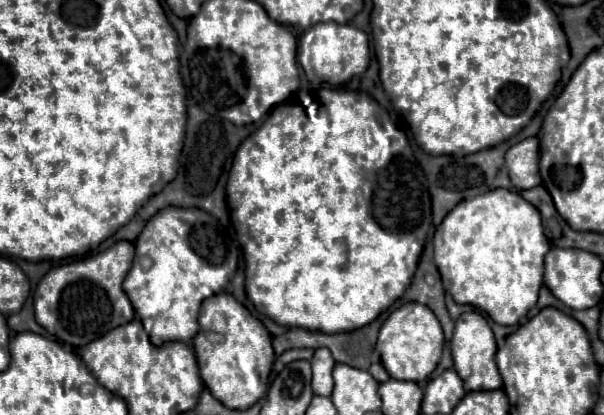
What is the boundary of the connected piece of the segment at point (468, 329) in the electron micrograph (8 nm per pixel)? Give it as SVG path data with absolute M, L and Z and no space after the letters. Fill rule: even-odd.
M478 311L460 315L460 319L456 321L454 337L452 337L452 359L454 359L454 369L460 373L460 379L464 381L466 391L502 387L502 377L498 373L494 355L496 355L496 339L494 339L494 333L492 333L488 321Z

